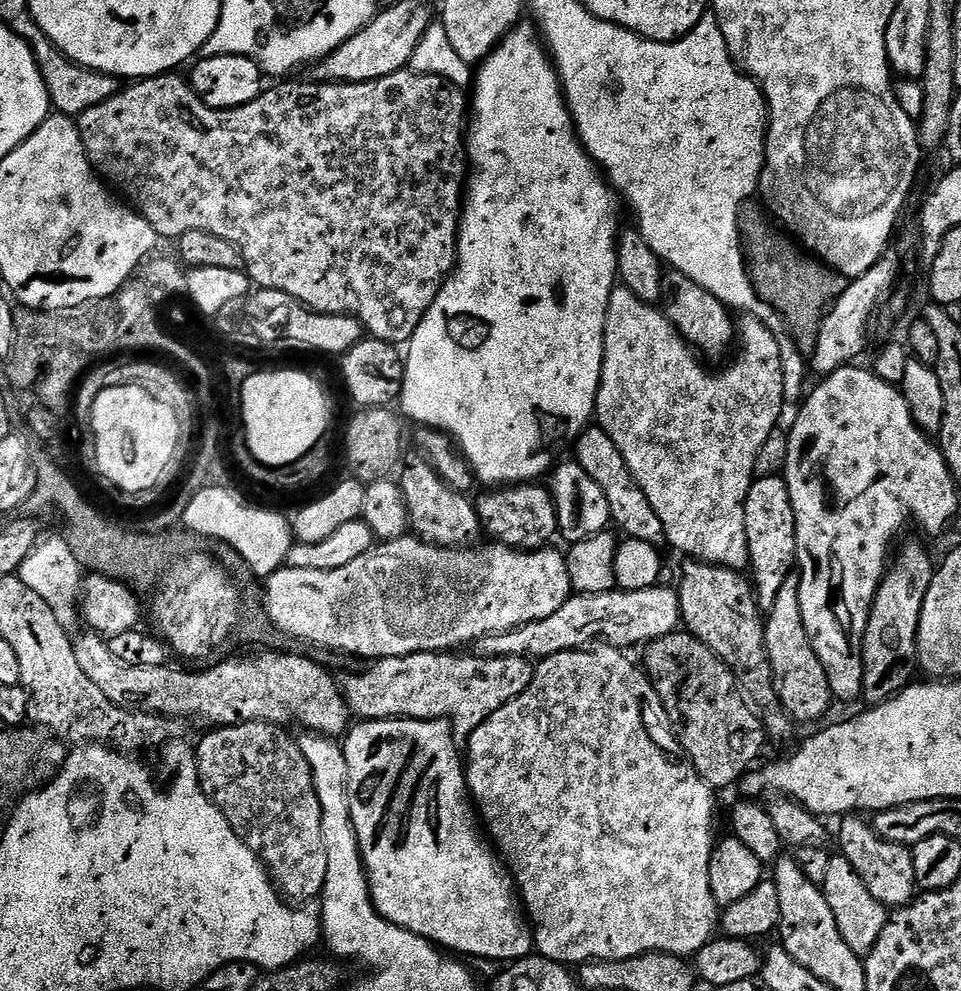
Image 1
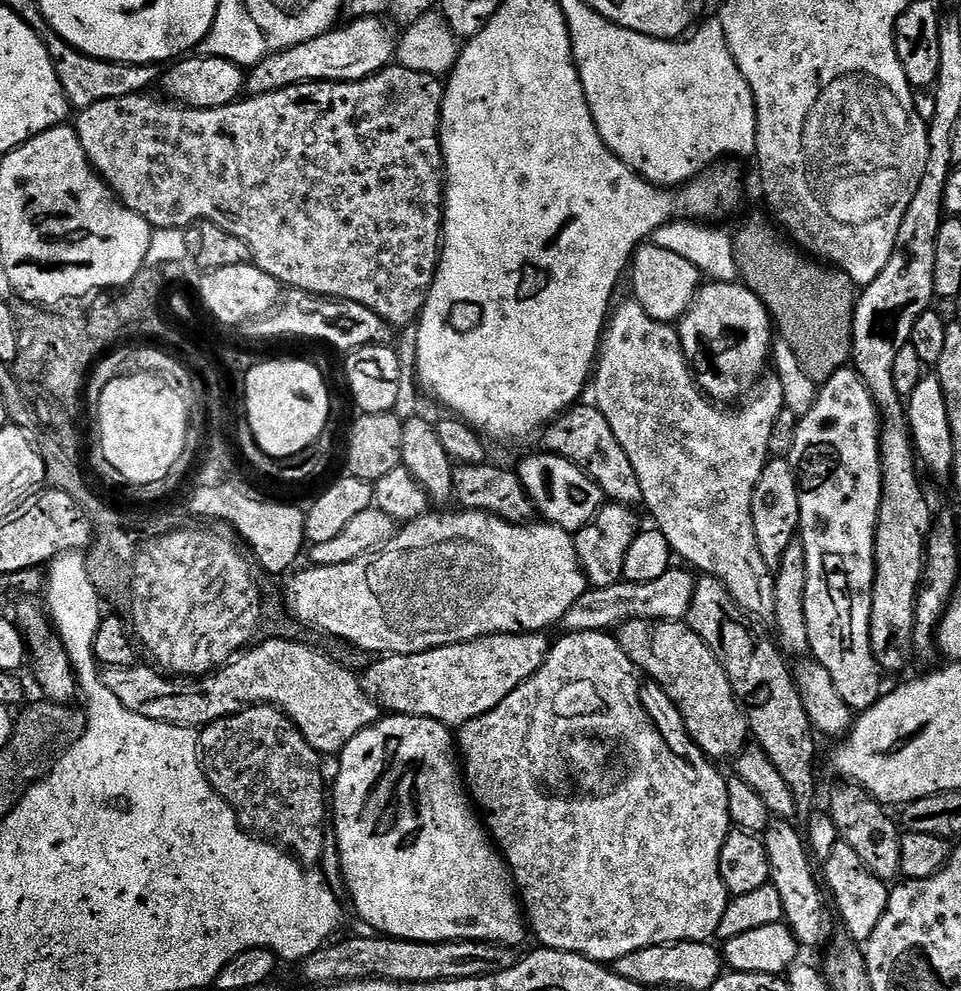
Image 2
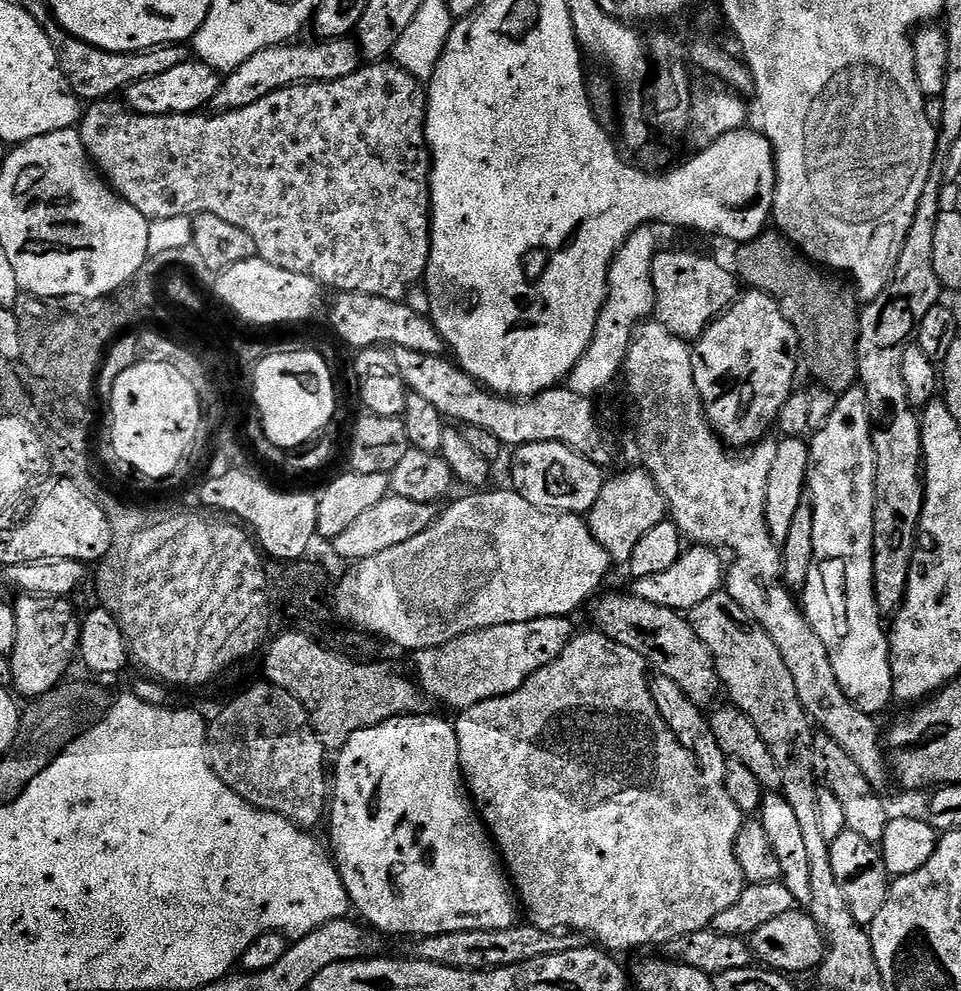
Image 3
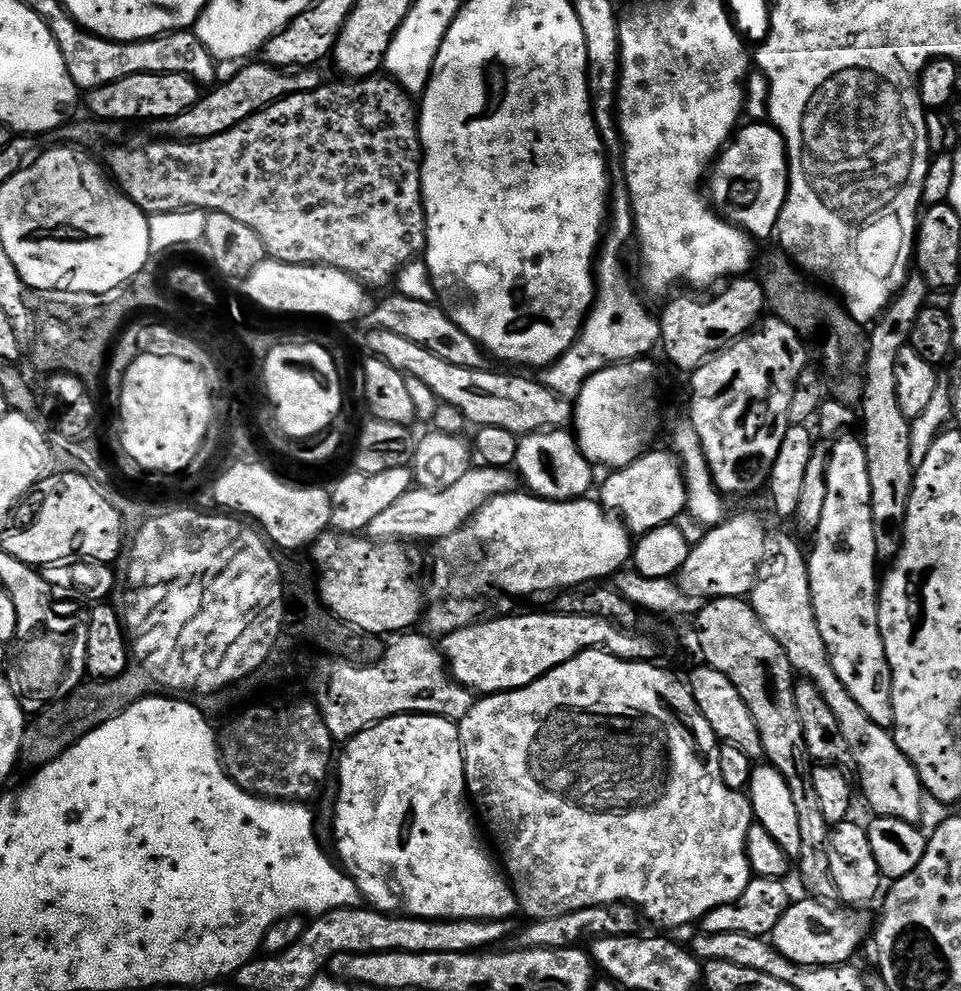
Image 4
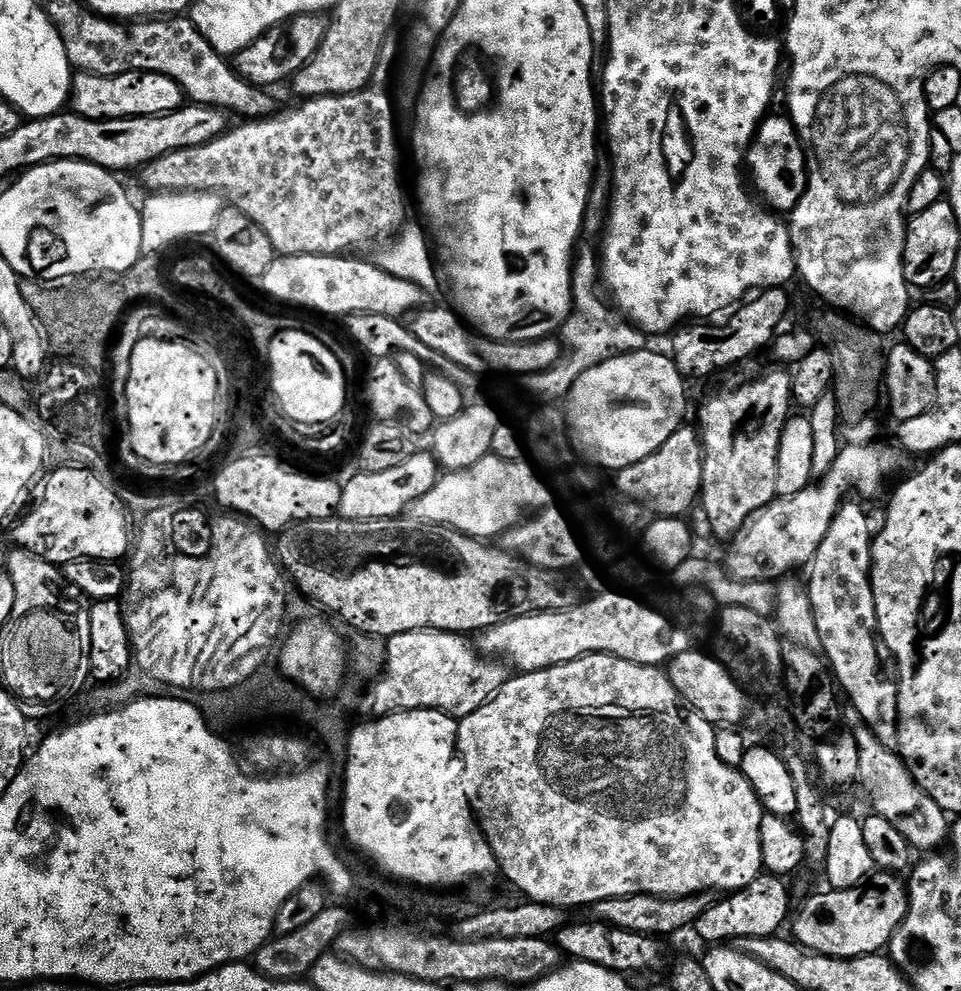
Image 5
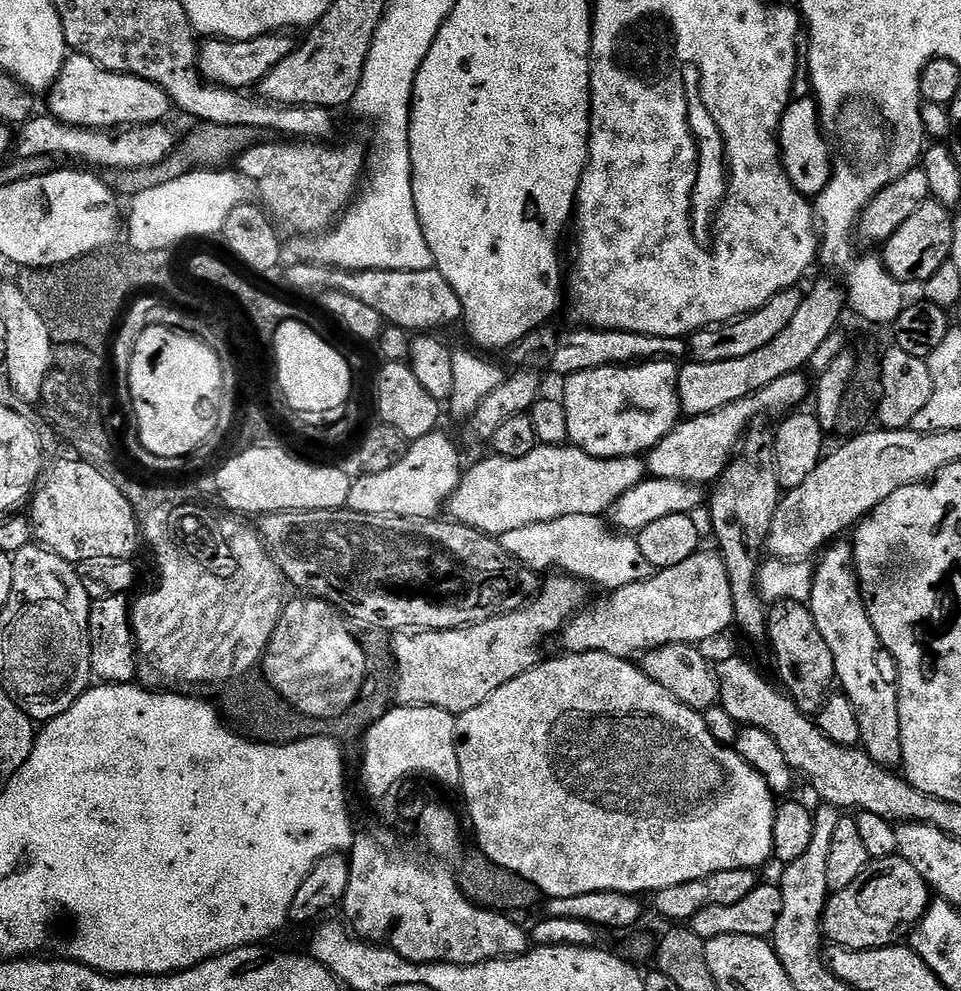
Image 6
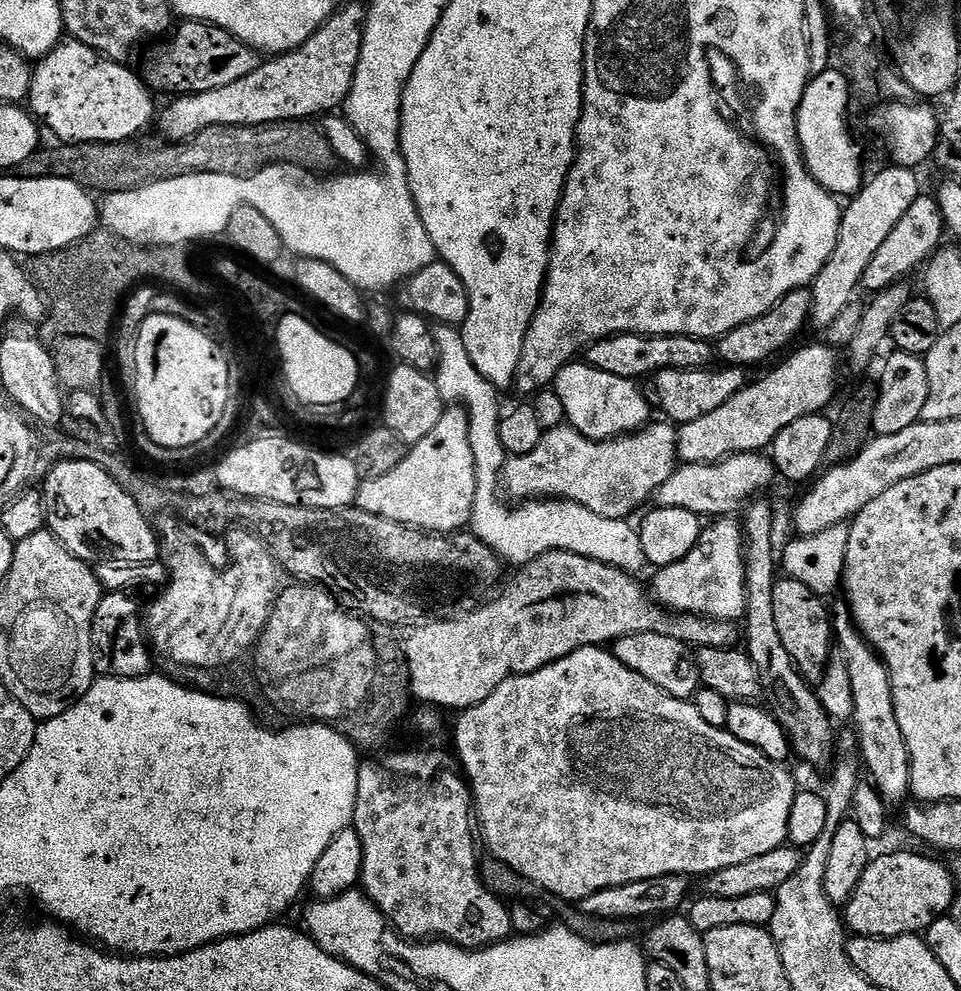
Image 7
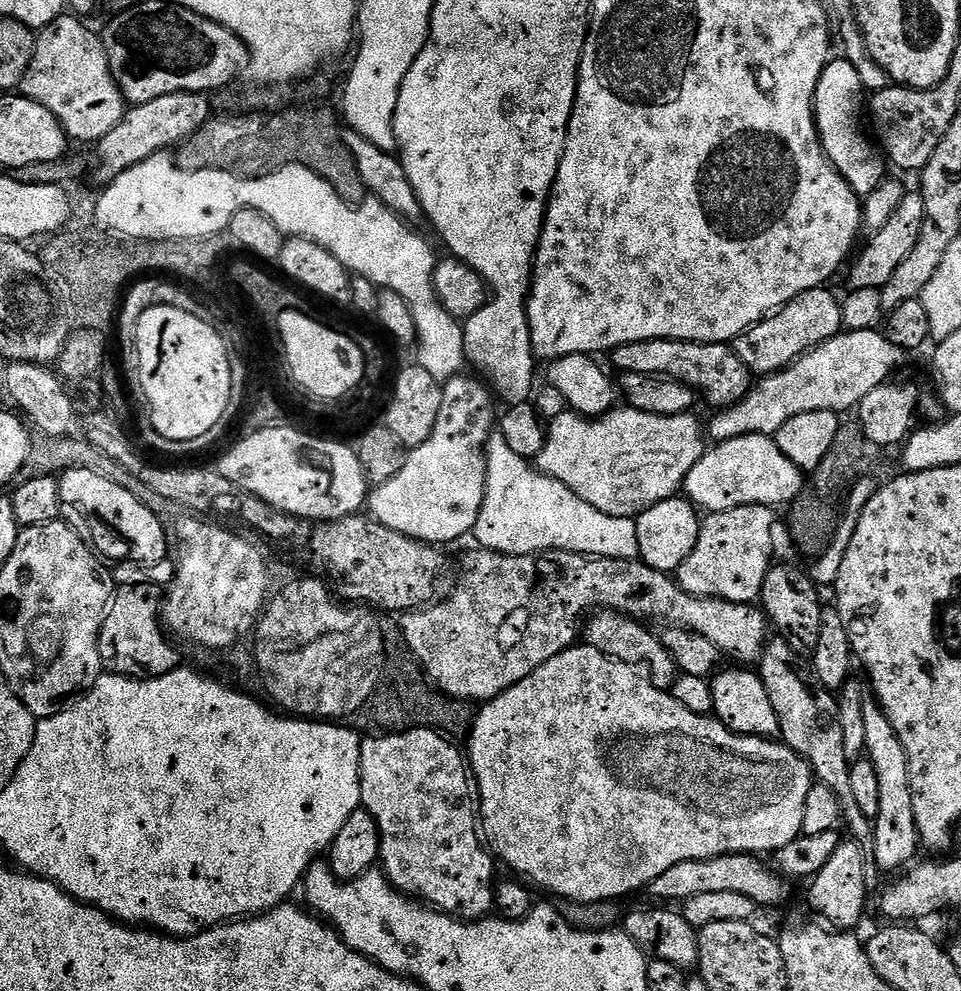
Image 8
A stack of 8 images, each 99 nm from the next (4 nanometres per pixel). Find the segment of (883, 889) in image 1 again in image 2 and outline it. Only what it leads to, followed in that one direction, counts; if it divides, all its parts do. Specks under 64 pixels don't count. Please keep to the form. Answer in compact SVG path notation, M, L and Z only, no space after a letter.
M847 782L839 785L832 792L828 800L826 811L834 826L838 826L838 834L846 846L851 846L858 858L879 880L896 882L901 879L900 863L902 852L900 850L901 829L897 821L888 817L889 809L880 801L875 800L871 794L863 788L857 788L855 784Z

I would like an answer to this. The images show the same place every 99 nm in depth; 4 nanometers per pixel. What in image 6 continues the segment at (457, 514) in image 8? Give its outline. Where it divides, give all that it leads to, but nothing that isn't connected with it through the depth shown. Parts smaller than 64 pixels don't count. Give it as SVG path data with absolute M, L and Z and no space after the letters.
M437 430L411 441L403 458L390 466L390 470L355 477L350 486L347 507L358 514L430 520L445 511L448 501L460 485L461 475L460 452L455 442L443 430Z

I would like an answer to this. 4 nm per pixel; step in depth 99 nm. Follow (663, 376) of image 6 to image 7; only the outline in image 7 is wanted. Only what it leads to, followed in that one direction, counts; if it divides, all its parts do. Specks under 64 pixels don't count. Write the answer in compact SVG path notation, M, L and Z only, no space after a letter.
M573 362L564 365L556 375L554 391L562 398L565 421L578 430L578 434L591 440L612 440L615 436L639 432L653 419L653 405L640 386L637 381L606 374L606 370L594 370L583 362Z

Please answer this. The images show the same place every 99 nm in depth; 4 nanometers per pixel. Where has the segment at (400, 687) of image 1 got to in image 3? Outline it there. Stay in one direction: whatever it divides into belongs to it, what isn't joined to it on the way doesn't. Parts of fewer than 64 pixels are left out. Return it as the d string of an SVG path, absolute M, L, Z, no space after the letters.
M555 616L538 618L534 622L490 626L462 634L441 648L421 648L415 653L415 679L425 697L433 696L438 703L455 710L469 708L483 700L508 696L566 650L574 635L572 622Z

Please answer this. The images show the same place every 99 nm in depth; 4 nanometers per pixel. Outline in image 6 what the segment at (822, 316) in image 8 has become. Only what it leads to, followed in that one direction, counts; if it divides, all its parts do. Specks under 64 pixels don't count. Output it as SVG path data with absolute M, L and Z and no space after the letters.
M799 287L787 288L766 306L754 310L749 316L741 316L730 324L722 324L715 328L705 328L702 332L694 332L690 337L690 356L698 362L726 362L730 358L746 358L746 354L754 354L754 350L762 350L762 346L768 345L790 322L794 322L794 314L798 311L802 292Z

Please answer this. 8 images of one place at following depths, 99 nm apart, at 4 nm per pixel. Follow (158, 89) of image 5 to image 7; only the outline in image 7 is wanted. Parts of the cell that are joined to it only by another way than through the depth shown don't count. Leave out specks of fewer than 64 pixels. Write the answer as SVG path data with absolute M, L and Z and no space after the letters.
M71 38L61 39L60 43L54 46L54 50L50 50L44 56L39 57L38 63L35 65L32 73L32 85L30 86L30 94L26 101L27 107L30 109L33 117L38 118L39 123L45 129L48 128L57 136L59 143L63 144L80 144L80 143L108 143L116 144L124 141L131 141L136 138L136 135L147 126L148 123L153 123L154 117L157 115L158 108L152 105L153 93L146 87L145 81L139 75L136 76L131 72L131 67L128 64L119 64L113 60L108 60L101 52L95 52L90 46L86 46L82 42Z

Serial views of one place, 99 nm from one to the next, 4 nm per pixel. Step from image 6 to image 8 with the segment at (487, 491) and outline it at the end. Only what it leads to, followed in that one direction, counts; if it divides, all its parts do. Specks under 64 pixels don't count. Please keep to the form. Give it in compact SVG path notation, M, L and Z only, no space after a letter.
M617 406L604 416L595 418L566 410L547 425L546 446L542 446L542 454L536 456L534 464L544 475L574 490L582 502L590 502L594 510L602 510L602 514L611 516L635 518L658 502L673 499L683 489L690 470L694 470L696 463L704 457L706 432L694 417L692 414L646 414L631 406Z

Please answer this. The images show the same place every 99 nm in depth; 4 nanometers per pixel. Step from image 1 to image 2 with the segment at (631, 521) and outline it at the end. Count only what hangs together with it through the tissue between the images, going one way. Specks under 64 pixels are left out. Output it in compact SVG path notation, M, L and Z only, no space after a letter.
M580 402L569 408L543 429L543 451L574 462L574 466L582 469L611 503L639 505L642 501L642 486L638 482L638 474L634 474L634 466L626 455L626 450L622 450L622 442L614 438L614 430L610 430L610 422L602 418L600 411L591 403L584 403Z

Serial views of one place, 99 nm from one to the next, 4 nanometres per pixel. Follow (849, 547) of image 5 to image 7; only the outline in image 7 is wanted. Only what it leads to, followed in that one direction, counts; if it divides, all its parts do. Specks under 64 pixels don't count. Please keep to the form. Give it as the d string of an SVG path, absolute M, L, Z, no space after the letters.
M840 602L840 605L834 608L832 630L835 647L839 655L844 657L846 666L850 668L850 690L854 690L852 720L860 759L867 775L868 772L872 775L871 783L885 804L895 806L899 800L909 799L912 787L912 763L906 738L902 738L902 730L898 726L898 714L894 714L894 698L888 668L876 649L865 640L860 629L856 627L856 621L853 620L847 603Z

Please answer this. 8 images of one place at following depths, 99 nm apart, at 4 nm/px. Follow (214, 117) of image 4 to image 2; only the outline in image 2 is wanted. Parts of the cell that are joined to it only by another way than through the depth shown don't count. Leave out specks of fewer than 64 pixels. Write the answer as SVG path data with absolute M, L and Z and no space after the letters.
M367 16L361 20L353 20L351 22L345 23L345 28L340 28L341 26L333 27L331 32L323 32L318 38L310 38L310 42L302 42L298 46L290 46L286 50L281 52L275 52L273 56L268 56L262 61L261 64L253 64L247 69L246 72L246 92L248 96L261 96L262 94L270 94L271 92L277 92L283 88L289 88L295 84L307 84L309 82L347 82L350 80L365 80L368 76L373 76L375 72L380 72L384 68L389 67L393 63L394 57L398 52L398 40L392 37L392 32L390 29L384 25L385 21L383 19L377 18L375 16Z

